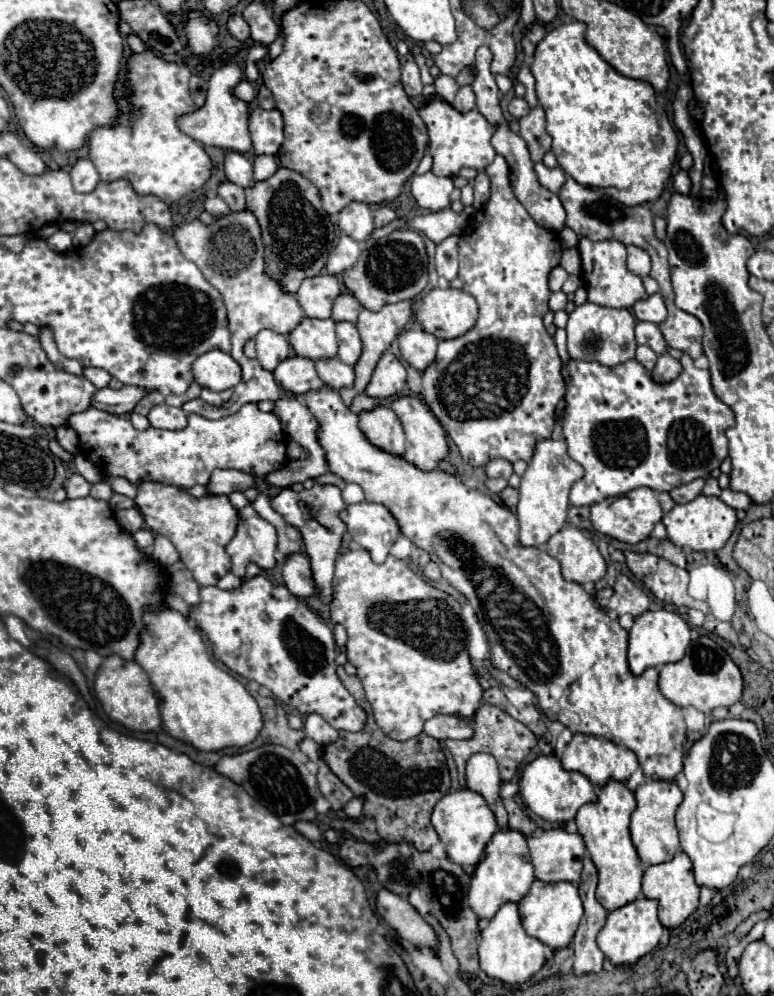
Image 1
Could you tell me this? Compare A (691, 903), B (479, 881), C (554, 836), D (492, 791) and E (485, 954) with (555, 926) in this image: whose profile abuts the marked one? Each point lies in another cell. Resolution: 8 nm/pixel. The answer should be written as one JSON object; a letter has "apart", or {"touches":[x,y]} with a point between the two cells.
{"A":"apart","B":{"touches":[527,892]},"C":{"touches":[555,882]},"D":"apart","E":{"touches":[527,933]}}

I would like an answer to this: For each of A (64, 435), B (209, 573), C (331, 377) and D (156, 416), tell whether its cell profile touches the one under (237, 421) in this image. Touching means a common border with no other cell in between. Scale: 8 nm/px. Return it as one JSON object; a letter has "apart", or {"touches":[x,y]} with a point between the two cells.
{"A":{"touches":[76,436]},"B":{"touches":[162,483]},"C":"apart","D":{"touches":[171,429]}}

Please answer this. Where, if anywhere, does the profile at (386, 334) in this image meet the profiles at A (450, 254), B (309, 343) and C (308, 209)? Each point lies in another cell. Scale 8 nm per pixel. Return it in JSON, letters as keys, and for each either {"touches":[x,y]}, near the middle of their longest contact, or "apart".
{"A":"apart","B":"apart","C":"apart"}

